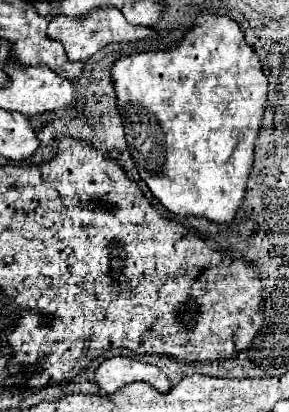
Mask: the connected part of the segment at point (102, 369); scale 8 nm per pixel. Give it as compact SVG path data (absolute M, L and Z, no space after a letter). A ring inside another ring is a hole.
M116 355L116 357L102 361L102 365L96 369L94 379L104 393L118 391L120 387L134 383L134 381L146 381L162 393L170 391L172 387L172 383L168 381L162 369L150 363L142 363L138 359L126 357L126 355Z

